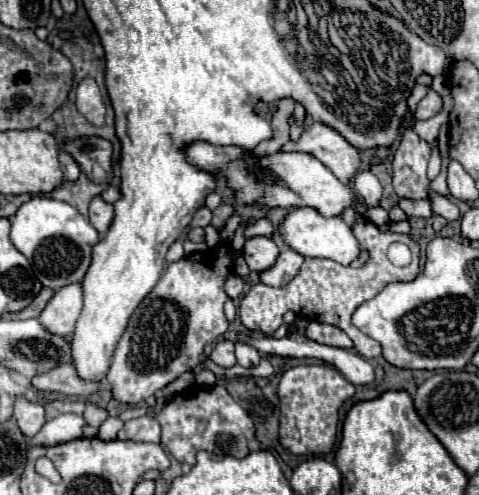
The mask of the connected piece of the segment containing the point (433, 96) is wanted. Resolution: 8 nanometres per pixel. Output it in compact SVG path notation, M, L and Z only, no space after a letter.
M430 90L430 92L418 102L416 112L412 114L412 120L408 122L408 126L412 126L414 122L418 122L418 120L422 120L422 118L428 120L428 118L436 116L440 110L442 110L442 98L440 98L434 90Z

